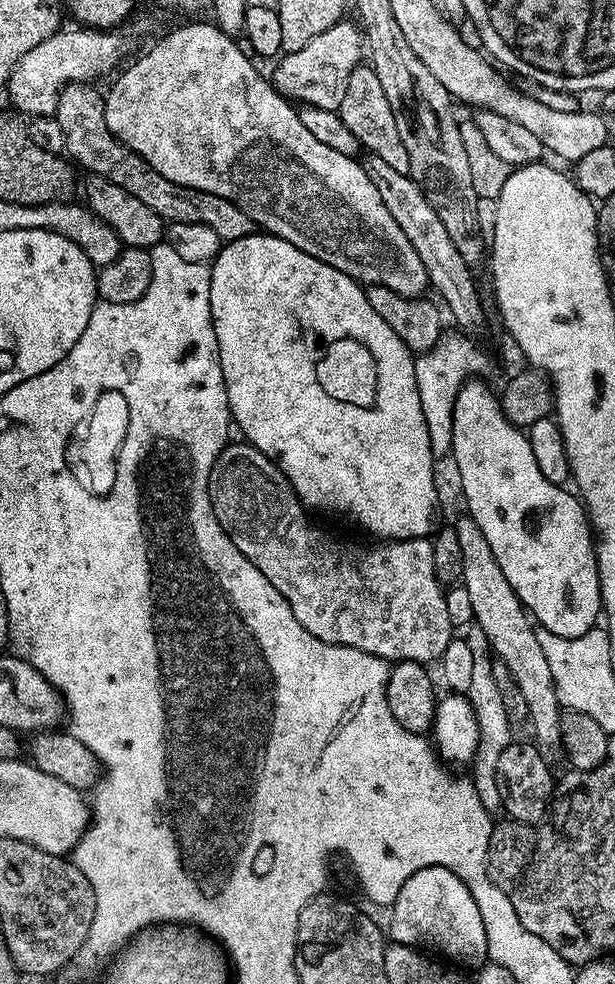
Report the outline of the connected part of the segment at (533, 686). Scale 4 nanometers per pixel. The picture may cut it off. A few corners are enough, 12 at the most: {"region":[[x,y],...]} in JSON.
{"region":[[472,596],[474,624],[506,664],[545,760],[562,756],[562,709],[520,600]]}

